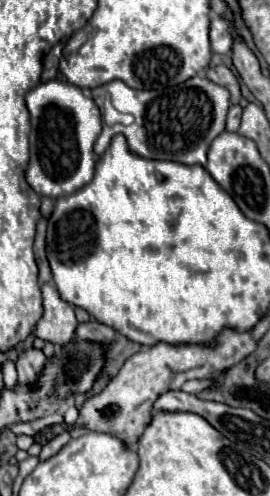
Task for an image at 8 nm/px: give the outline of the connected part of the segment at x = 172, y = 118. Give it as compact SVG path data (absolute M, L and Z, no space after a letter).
M192 76L180 86L174 86L166 92L156 90L134 90L120 80L104 84L100 90L94 90L94 102L100 104L100 94L108 92L112 102L122 112L134 114L134 124L130 126L104 126L96 144L94 152L98 156L104 154L114 134L124 134L128 146L134 154L154 160L172 160L180 164L202 164L206 162L206 152L212 140L224 132L226 126L226 112L230 106L230 94L224 86L208 82L208 78Z

